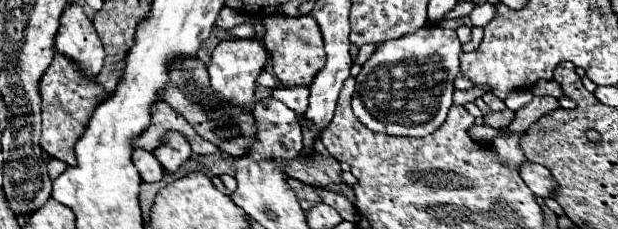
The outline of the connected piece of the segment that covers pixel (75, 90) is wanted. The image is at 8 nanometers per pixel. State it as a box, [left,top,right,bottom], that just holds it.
[39,52,103,164]

